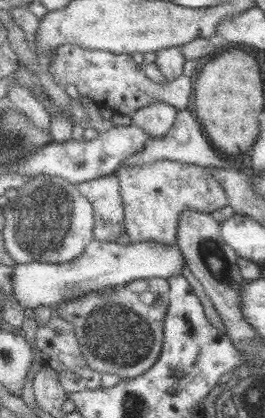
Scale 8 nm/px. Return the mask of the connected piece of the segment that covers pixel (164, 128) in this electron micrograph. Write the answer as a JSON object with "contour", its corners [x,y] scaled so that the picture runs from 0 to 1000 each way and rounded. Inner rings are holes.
{"contour":[[[589,244],[502,273],[506,301],[543,311],[566,330],[608,330],[657,301],[675,263],[649,251]]]}

